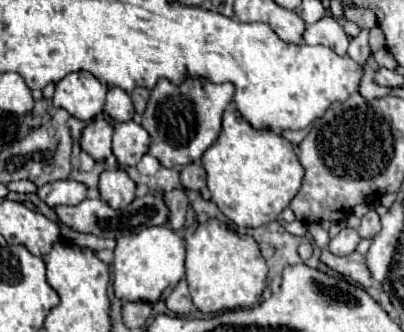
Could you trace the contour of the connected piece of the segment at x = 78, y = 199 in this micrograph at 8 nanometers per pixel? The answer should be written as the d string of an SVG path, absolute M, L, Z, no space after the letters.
M64 179L64 181L54 181L54 183L46 183L44 187L38 189L38 197L48 205L78 205L86 199L88 187L80 181L72 181L72 179Z

